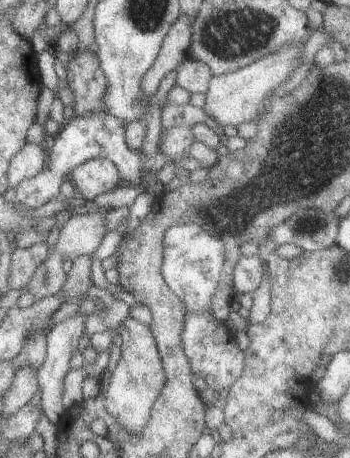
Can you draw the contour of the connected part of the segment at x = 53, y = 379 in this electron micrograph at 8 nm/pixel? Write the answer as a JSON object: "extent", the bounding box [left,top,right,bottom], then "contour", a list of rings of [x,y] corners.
{"extent":[36,312,85,425],"contour":[[[76,312],[73,313],[71,317],[67,317],[67,319],[59,321],[59,323],[55,323],[49,331],[45,332],[46,354],[41,365],[36,369],[36,382],[41,391],[39,403],[42,415],[49,420],[49,423],[54,425],[59,421],[59,417],[61,417],[64,410],[64,408],[61,407],[61,391],[63,391],[61,383],[63,383],[65,373],[69,371],[69,358],[76,351],[77,343],[84,332],[83,323],[85,319],[85,316]]]}

